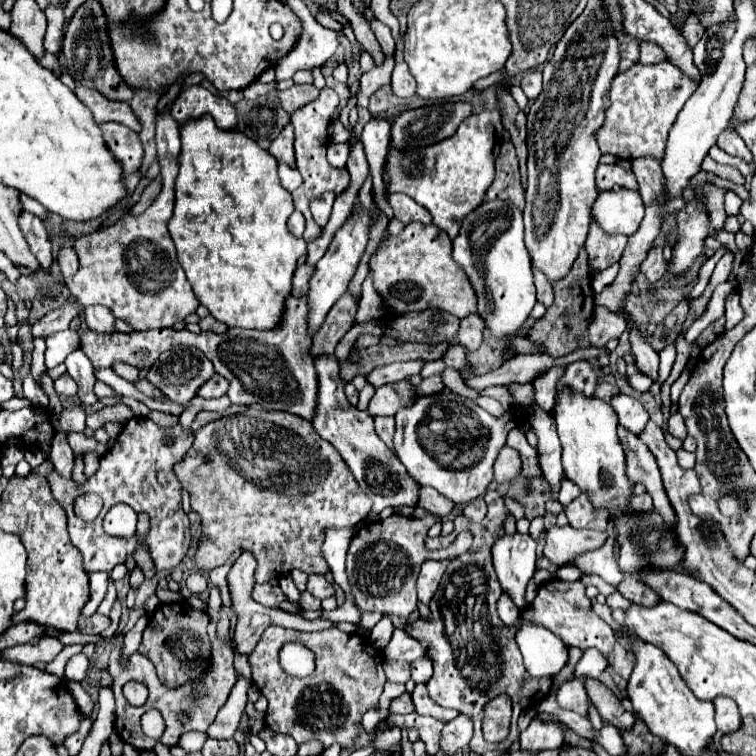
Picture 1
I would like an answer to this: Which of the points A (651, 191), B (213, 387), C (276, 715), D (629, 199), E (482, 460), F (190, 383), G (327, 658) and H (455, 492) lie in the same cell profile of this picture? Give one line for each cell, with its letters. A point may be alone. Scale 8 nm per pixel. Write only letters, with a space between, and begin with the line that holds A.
A
B
C G
D
E H
F

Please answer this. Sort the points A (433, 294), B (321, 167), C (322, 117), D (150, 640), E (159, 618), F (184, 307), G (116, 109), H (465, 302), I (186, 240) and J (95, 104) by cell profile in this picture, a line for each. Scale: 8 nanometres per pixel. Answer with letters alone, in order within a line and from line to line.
A H
B C
D E
F
G J
I

